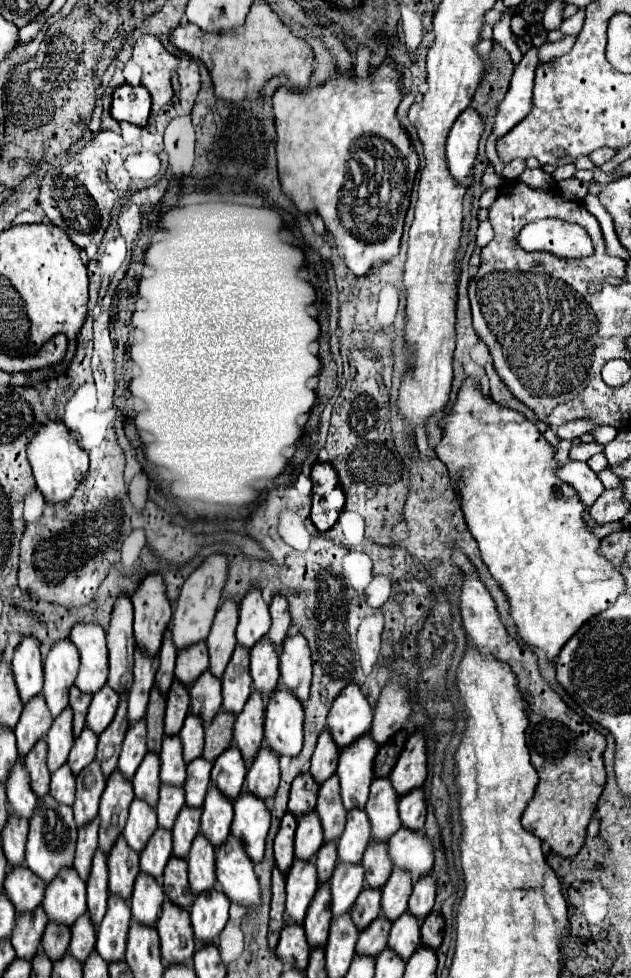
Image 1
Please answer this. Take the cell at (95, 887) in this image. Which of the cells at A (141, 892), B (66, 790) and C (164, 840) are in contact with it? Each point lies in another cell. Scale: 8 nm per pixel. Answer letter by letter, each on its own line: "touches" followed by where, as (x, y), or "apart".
A: apart
B: apart
C: apart

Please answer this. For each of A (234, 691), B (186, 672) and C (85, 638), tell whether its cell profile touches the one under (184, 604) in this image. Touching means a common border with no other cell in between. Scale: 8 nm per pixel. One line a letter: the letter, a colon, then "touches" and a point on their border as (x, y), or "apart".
A: apart
B: touches (191, 644)
C: apart

